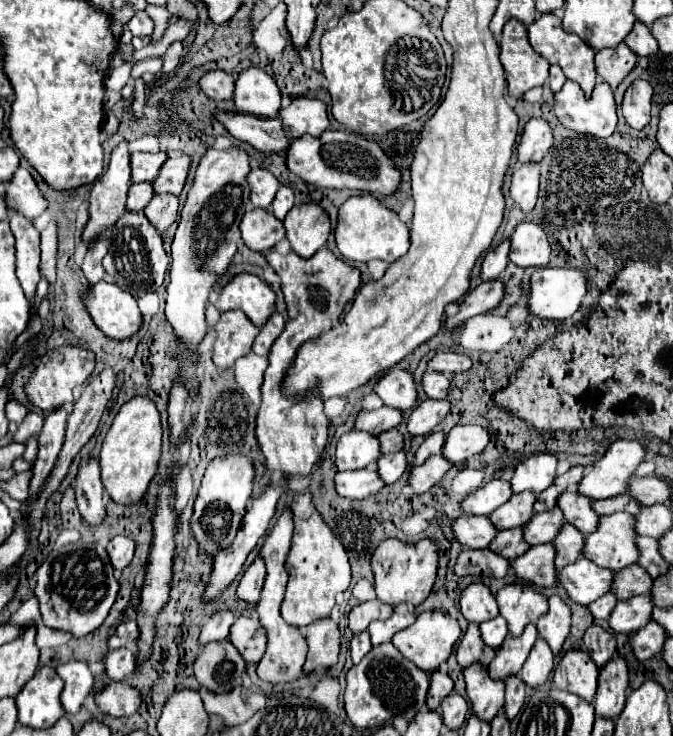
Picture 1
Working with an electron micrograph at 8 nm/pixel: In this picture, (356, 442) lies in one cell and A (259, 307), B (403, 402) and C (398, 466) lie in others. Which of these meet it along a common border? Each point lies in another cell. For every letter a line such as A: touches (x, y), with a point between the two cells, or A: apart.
A: apart
B: apart
C: touches (378, 459)

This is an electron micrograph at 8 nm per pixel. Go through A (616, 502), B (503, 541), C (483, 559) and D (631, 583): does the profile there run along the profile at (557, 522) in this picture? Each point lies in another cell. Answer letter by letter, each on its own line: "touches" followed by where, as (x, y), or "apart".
A: apart
B: touches (524, 538)
C: apart
D: apart

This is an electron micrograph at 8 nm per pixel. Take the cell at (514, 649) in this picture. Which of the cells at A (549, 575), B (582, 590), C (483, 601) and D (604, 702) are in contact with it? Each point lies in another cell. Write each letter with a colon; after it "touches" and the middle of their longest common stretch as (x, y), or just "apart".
A: apart
B: apart
C: apart
D: apart

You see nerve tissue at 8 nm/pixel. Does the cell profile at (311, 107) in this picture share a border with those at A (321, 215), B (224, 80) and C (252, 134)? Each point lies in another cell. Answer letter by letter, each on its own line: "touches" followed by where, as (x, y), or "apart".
A: apart
B: apart
C: touches (282, 128)

